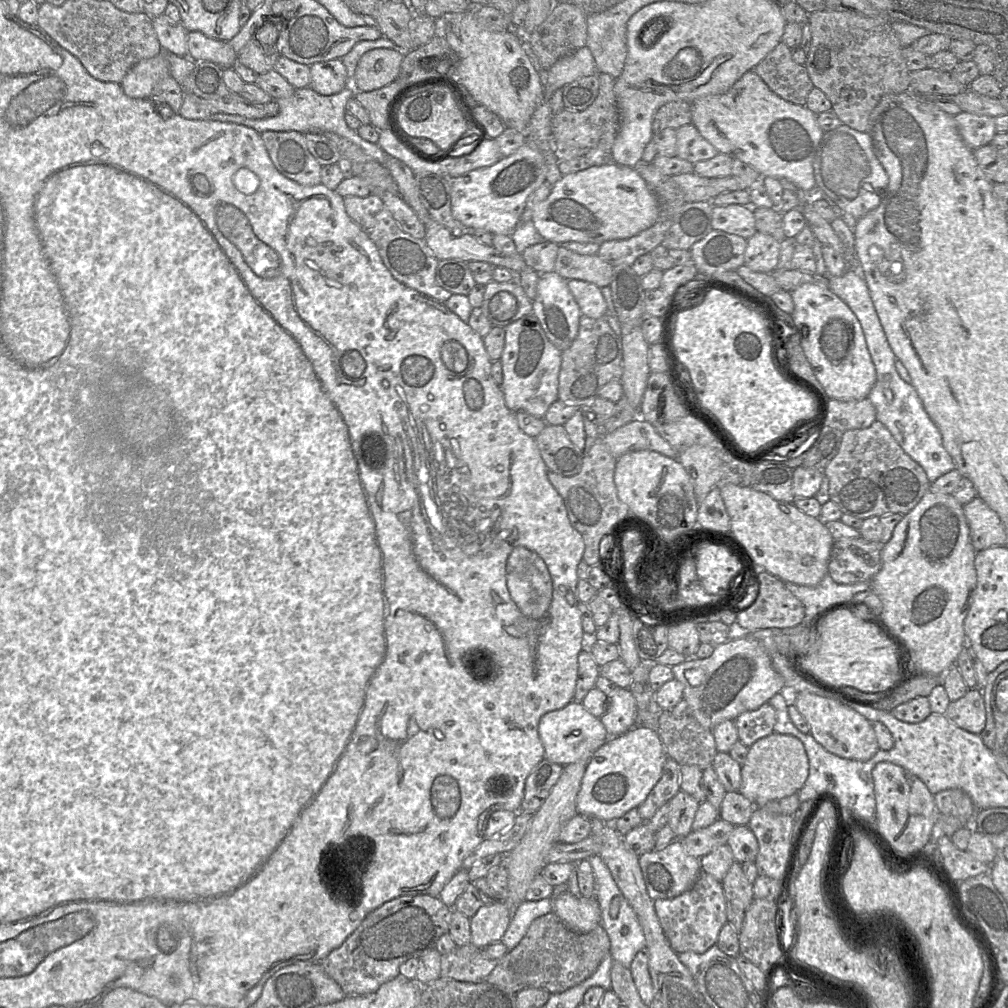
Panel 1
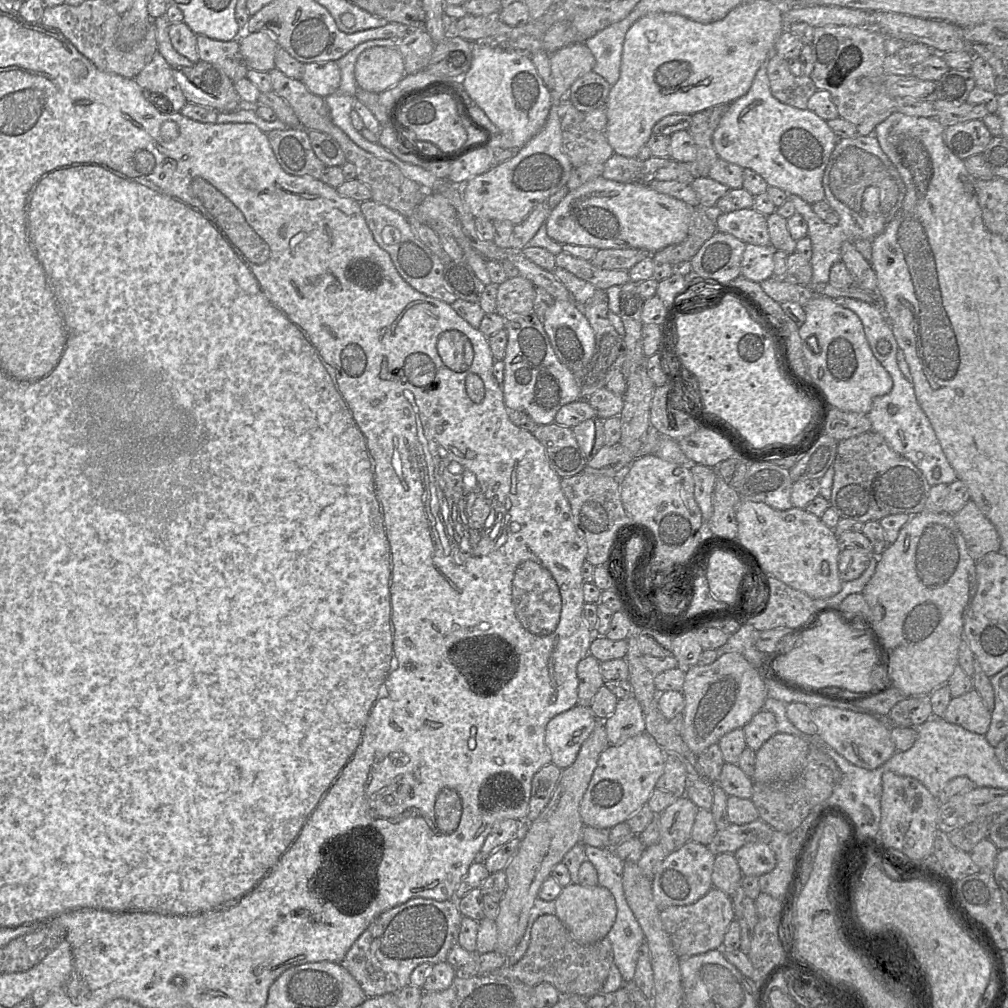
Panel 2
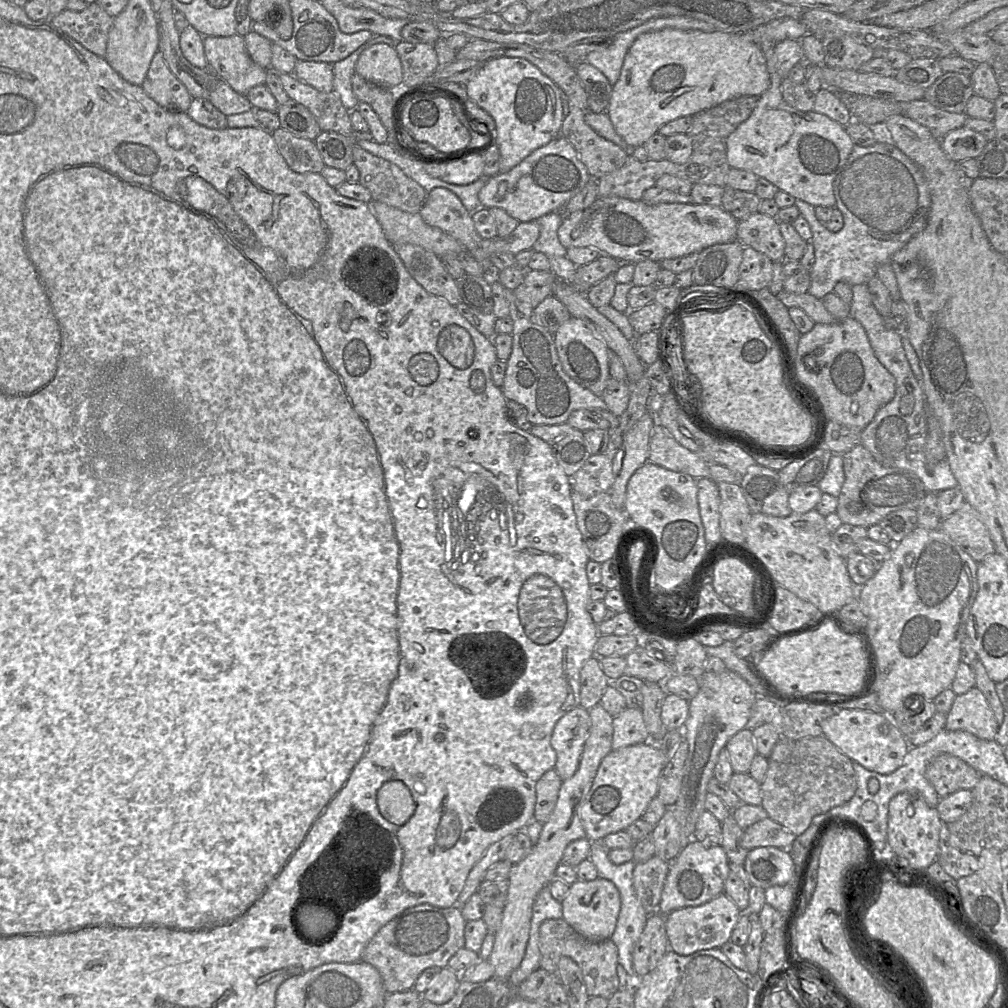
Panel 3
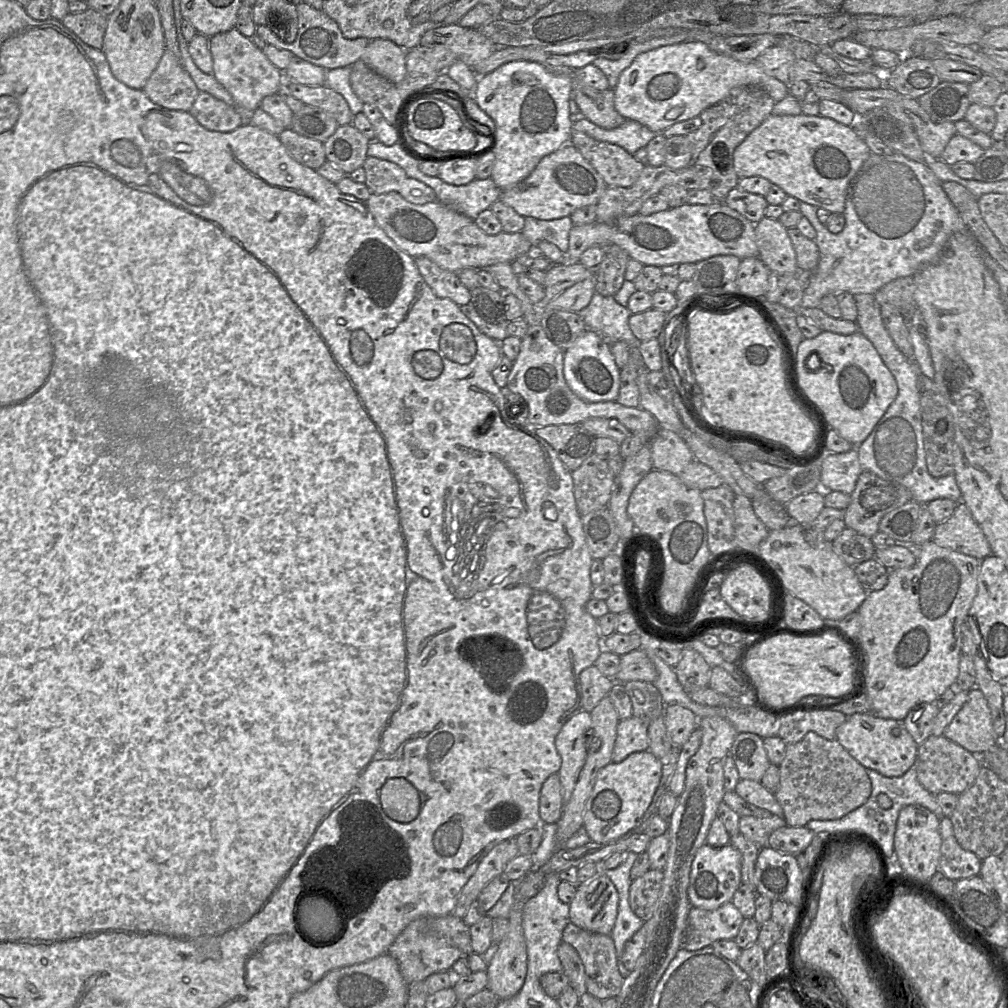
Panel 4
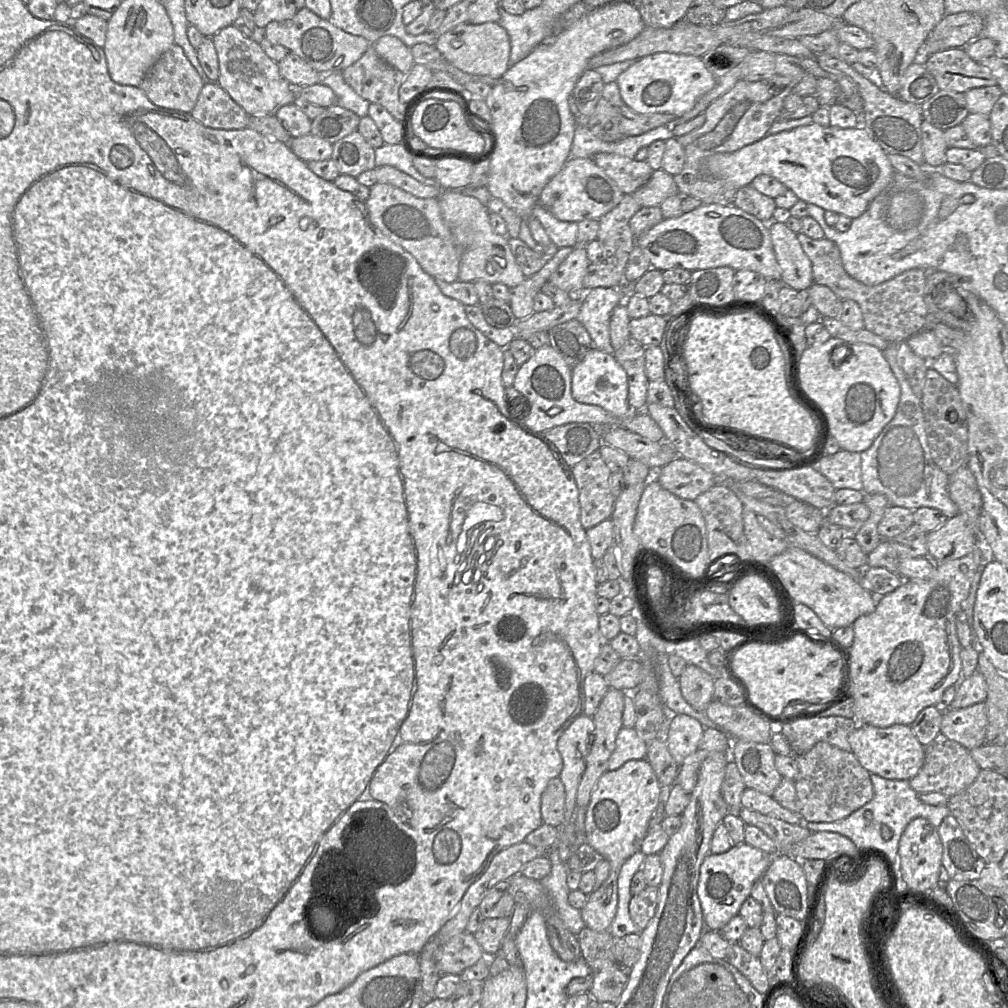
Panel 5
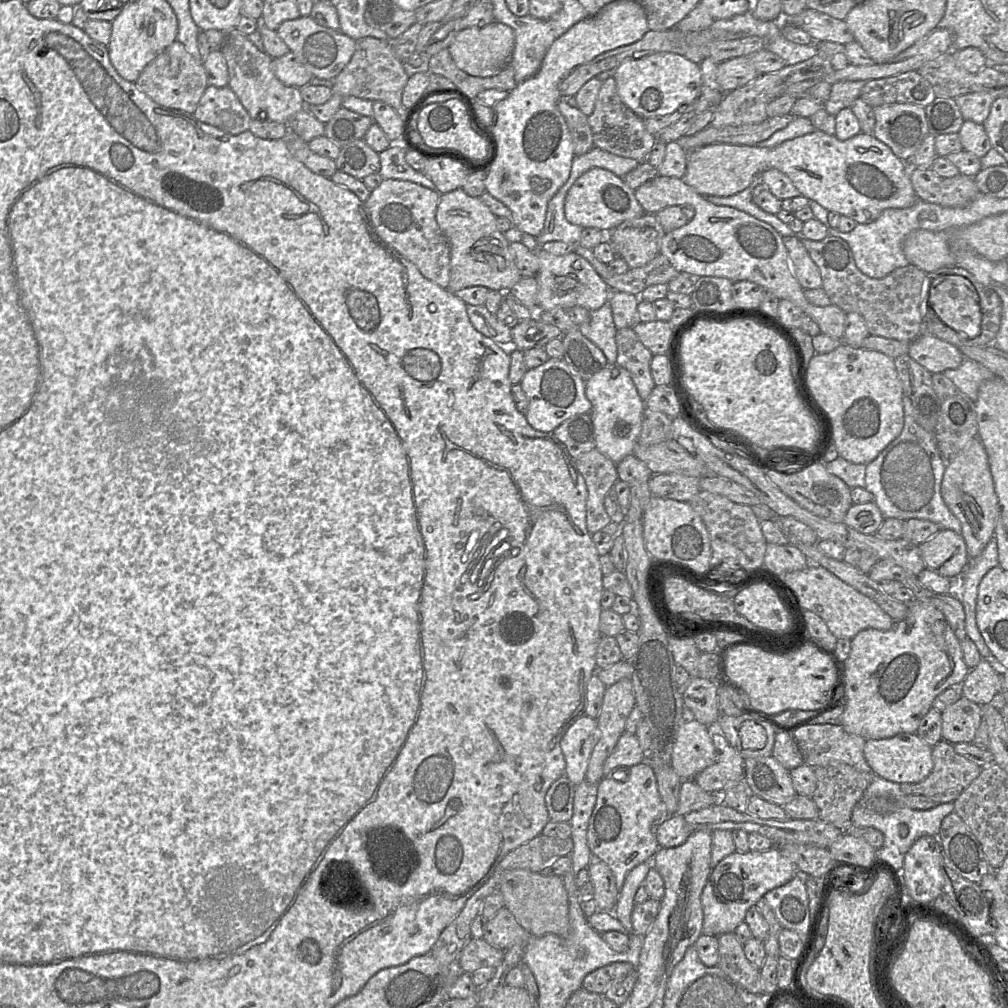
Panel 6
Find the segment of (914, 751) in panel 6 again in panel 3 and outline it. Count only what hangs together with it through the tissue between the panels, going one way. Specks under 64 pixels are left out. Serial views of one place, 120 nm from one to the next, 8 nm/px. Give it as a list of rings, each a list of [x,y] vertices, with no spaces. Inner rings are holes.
[[[841,709],[822,722],[823,736],[843,754],[869,771],[887,775],[898,769],[910,749],[907,738],[886,713],[859,709]]]

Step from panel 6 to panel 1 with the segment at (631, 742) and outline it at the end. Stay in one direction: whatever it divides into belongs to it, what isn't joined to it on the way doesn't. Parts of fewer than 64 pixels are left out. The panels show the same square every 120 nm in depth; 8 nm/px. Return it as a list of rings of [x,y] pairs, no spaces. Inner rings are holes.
[[[618,687],[611,692],[607,710],[599,719],[610,737],[620,736],[635,727],[637,705],[630,689]]]

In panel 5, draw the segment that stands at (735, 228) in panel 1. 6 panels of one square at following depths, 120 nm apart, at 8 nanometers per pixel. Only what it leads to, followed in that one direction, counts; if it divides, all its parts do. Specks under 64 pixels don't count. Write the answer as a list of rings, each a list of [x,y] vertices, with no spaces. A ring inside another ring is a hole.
[[[771,222],[768,228],[775,258],[781,270],[780,281],[796,291],[808,289],[814,283],[812,265],[797,234],[784,223]]]

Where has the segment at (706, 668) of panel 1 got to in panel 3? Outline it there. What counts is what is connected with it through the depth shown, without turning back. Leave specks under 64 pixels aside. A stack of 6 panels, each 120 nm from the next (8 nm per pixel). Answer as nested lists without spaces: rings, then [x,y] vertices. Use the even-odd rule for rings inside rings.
[[[725,670],[721,673],[704,672],[698,677],[699,691],[689,701],[689,714],[683,726],[683,738],[688,742],[688,755],[683,768],[681,790],[670,808],[690,841],[700,815],[705,811],[708,783],[714,777],[714,767],[720,751],[728,740],[746,728],[756,693],[738,674]]]

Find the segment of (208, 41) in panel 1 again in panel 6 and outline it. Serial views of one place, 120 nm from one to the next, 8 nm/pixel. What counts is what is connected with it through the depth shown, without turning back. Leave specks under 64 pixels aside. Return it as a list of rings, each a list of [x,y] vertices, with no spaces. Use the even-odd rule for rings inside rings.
[[[233,29],[227,33],[220,50],[228,67],[228,86],[237,95],[252,119],[286,124],[292,115],[304,109],[305,104],[308,104],[302,99],[300,88],[286,86],[277,79],[273,59],[260,51],[246,35],[238,30]]]

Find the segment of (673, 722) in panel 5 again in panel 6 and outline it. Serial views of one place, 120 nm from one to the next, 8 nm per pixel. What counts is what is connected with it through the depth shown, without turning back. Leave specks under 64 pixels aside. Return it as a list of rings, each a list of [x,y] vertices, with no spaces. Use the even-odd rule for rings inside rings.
[[[692,720],[684,722],[677,734],[671,766],[684,780],[695,776],[716,761],[716,750],[711,738],[712,728]]]

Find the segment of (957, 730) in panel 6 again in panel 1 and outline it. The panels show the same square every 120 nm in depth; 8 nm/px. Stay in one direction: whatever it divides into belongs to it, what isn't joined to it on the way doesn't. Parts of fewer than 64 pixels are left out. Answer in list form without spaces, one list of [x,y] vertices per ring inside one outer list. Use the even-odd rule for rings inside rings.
[[[971,688],[956,701],[950,701],[945,715],[958,727],[980,734],[986,724],[986,710],[982,690]]]

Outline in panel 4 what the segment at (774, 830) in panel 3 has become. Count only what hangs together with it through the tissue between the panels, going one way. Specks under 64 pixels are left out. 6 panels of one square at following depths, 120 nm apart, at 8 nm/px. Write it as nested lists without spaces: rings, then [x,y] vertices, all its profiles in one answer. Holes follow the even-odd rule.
[[[784,826],[775,830],[768,839],[768,847],[784,854],[797,856],[812,842],[816,834],[807,827]]]

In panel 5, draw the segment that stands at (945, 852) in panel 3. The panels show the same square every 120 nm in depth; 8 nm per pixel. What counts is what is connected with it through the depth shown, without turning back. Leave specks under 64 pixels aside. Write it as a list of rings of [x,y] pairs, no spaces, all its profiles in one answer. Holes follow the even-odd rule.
[[[953,815],[944,817],[938,833],[943,847],[943,874],[950,879],[980,879],[986,862],[967,839]]]

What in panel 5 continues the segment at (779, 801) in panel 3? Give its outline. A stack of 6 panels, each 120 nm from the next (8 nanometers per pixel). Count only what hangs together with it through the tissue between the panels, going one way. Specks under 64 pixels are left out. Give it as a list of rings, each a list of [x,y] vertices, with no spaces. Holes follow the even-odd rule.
[[[820,741],[805,754],[795,756],[798,774],[794,786],[802,823],[830,823],[842,820],[872,800],[870,773],[852,752]]]

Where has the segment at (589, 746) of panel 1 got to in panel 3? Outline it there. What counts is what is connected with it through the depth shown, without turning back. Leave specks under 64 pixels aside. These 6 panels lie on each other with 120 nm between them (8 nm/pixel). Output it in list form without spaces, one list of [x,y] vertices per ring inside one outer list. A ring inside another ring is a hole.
[[[581,706],[566,713],[555,724],[551,746],[557,755],[554,769],[562,781],[577,771],[590,727],[589,711]]]

